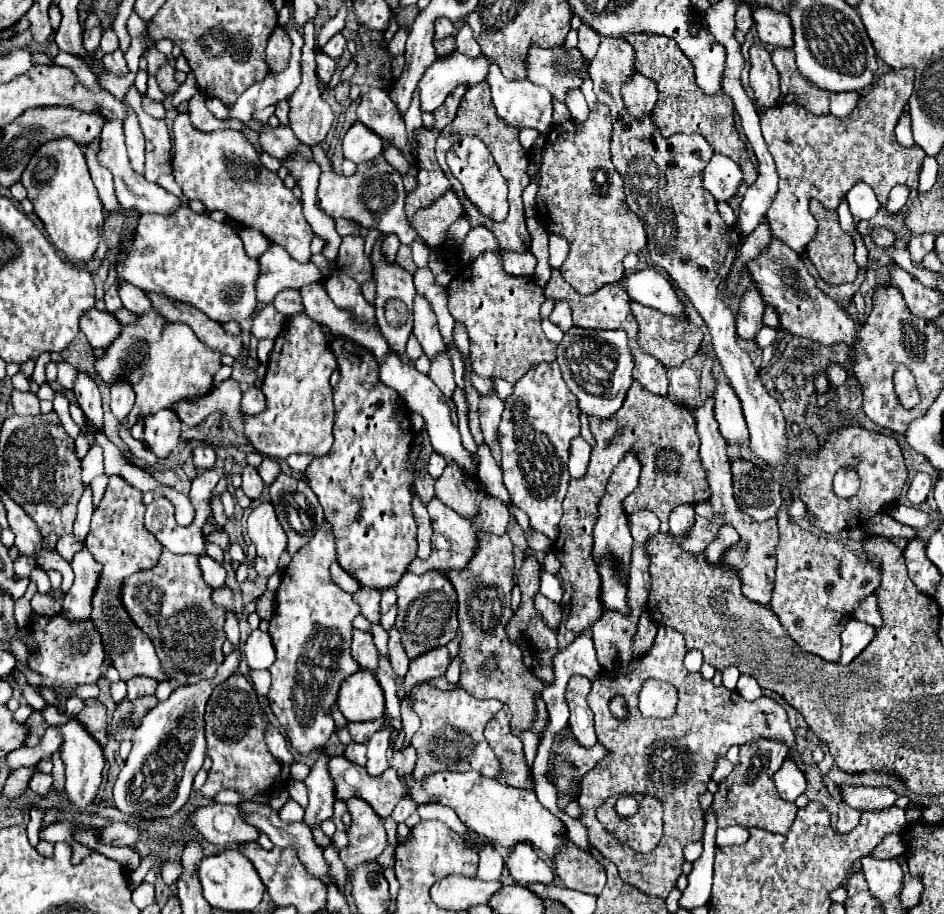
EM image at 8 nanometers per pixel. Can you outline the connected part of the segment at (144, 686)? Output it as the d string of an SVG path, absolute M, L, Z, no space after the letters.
M130 679L128 683L128 699L138 699L138 697L146 697L146 695L154 695L156 691L156 685L158 683L152 683L152 679Z

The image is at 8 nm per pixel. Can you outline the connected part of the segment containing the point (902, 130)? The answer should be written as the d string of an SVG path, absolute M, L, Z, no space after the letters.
M902 115L898 125L896 125L896 141L902 147L914 147L914 139L912 139L912 131L910 131L910 117Z

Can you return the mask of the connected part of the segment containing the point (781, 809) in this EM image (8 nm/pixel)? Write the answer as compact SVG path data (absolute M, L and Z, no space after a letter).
M760 739L758 743L746 743L740 747L740 761L734 765L732 773L722 781L722 791L726 787L726 797L720 795L720 785L718 785L718 791L714 793L714 801L712 801L712 809L716 813L716 821L718 821L718 827L728 827L728 825L742 825L742 827L758 827L758 829L764 829L764 831L770 831L770 833L788 833L788 829L792 827L794 823L794 817L796 817L796 811L798 807L794 803L788 803L784 799L780 799L776 787L774 787L774 773L782 767L784 759L788 755L788 747L784 747L784 743L772 743L768 739Z

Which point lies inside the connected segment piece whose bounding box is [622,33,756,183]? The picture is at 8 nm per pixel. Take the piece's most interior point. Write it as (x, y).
(681, 107)

